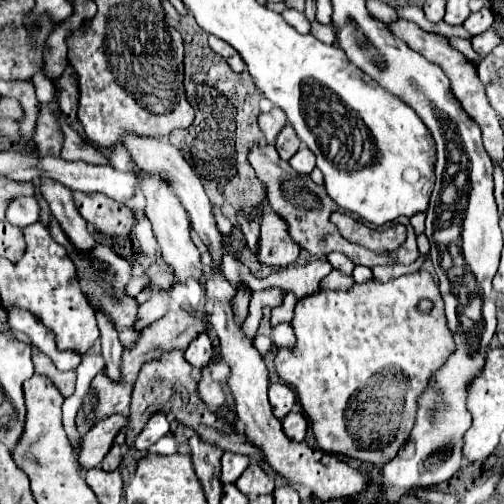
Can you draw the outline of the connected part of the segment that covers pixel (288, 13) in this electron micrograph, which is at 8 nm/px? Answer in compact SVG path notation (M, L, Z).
M286 9L282 13L282 16L284 17L285 21L298 30L299 33L310 33L311 25L303 12L295 11L293 9Z

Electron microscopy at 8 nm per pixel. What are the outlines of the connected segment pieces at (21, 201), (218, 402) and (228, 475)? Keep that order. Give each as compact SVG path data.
M19 197L9 203L7 221L13 221L17 227L27 227L39 221L39 203L35 197Z
M205 367L205 369L201 371L198 380L198 393L207 405L213 405L213 409L225 407L225 405L229 403L225 391L223 391L223 387L221 387L221 383L217 383L217 381L213 380L209 367Z
M225 453L221 457L221 483L235 483L237 477L247 469L249 457L239 453Z

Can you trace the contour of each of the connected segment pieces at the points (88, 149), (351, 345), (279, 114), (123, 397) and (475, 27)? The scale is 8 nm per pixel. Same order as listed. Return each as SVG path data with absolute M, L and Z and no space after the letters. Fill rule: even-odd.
M63 113L59 115L59 129L63 133L63 149L61 159L65 161L87 161L87 163L109 163L107 157L93 145L89 145L77 131L73 131L67 123Z
M417 271L411 275L403 275L399 279L387 281L387 283L375 281L375 279L371 279L367 283L355 283L349 291L321 289L313 295L299 299L299 303L295 305L295 317L293 317L291 325L295 329L297 343L295 343L295 347L281 347L277 351L275 367L277 367L277 375L297 391L301 407L313 423L313 433L315 433L319 447L327 453L337 453L337 455L345 455L345 457L353 457L353 459L361 459L361 461L379 463L379 465L391 461L397 455L397 449L405 443L405 437L409 437L409 433L413 429L413 417L415 417L415 409L417 409L417 393L421 393L421 389L425 389L425 381L429 381L429 377L445 363L445 357L449 357L449 353L453 351L453 335L449 333L449 329L445 325L441 293L439 293L439 287L435 285L433 277L427 271ZM423 297L431 299L431 303L433 303L429 313L423 313L419 309L419 299L423 299Z
M273 107L269 113L261 113L261 115L259 115L259 127L261 127L261 131L265 133L265 137L267 137L269 143L275 143L275 137L279 135L279 131L281 131L285 125L287 125L287 117L285 117L285 113L283 113L281 109L277 109L277 107Z
M95 375L91 383L93 391L97 393L97 419L101 417L111 417L115 413L125 413L131 403L131 391L133 391L133 381L121 379L113 381L105 375Z
M483 7L483 9L477 11L477 13L471 13L471 17L463 23L463 27L465 27L471 35L479 35L479 33L487 31L491 25L493 25L493 13L491 13L491 9L487 9L487 7Z

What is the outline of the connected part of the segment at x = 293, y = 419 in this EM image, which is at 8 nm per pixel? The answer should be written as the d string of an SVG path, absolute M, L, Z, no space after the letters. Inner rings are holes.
M295 409L283 419L283 429L293 441L303 441L307 433L307 417L299 409Z

